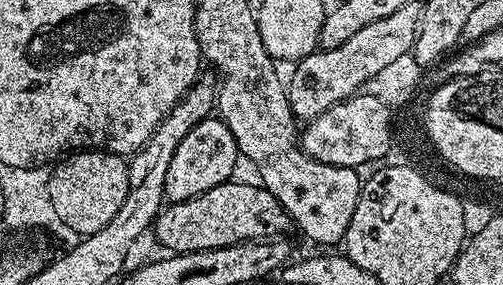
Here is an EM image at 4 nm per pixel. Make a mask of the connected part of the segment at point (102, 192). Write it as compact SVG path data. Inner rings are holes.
M86 149L66 155L54 167L50 171L49 195L64 229L86 236L105 228L127 196L128 161L114 152Z

